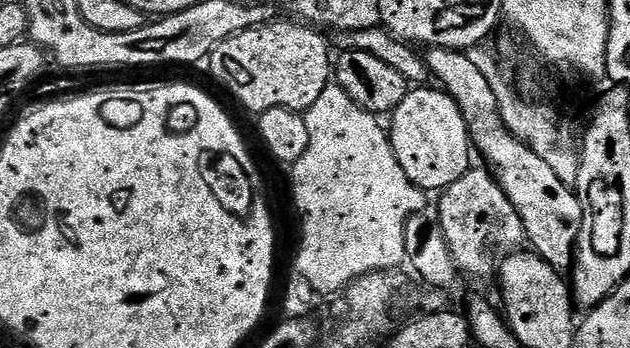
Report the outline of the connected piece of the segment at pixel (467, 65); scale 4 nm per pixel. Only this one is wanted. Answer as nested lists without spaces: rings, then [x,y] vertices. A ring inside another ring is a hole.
[[[431,47],[425,52],[424,58],[431,76],[443,83],[439,84],[444,88],[447,95],[453,97],[456,105],[462,110],[466,128],[470,130],[470,142],[473,150],[477,154],[479,151],[486,158],[485,166],[489,168],[494,178],[499,181],[512,205],[515,206],[526,230],[529,246],[534,246],[531,248],[536,254],[548,265],[552,265],[555,271],[559,273],[569,272],[574,262],[574,253],[578,245],[580,229],[582,228],[584,203],[579,192],[574,187],[564,185],[564,181],[560,181],[560,177],[556,177],[552,165],[548,165],[548,161],[544,161],[544,157],[540,157],[526,142],[516,138],[508,130],[505,121],[502,119],[502,113],[498,110],[496,93],[492,93],[492,85],[488,85],[488,77],[484,77],[484,73],[480,73],[480,69],[470,60],[470,56],[465,50],[452,47]]]

